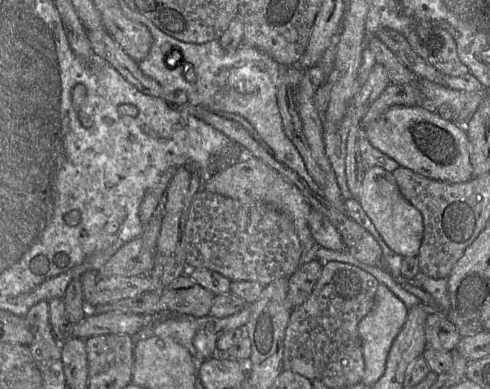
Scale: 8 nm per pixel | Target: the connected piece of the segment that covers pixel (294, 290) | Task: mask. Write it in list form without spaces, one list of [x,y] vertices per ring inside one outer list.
[[[314,259],[302,264],[289,277],[287,294],[289,308],[295,308],[308,299],[321,275],[322,268],[323,263]]]

